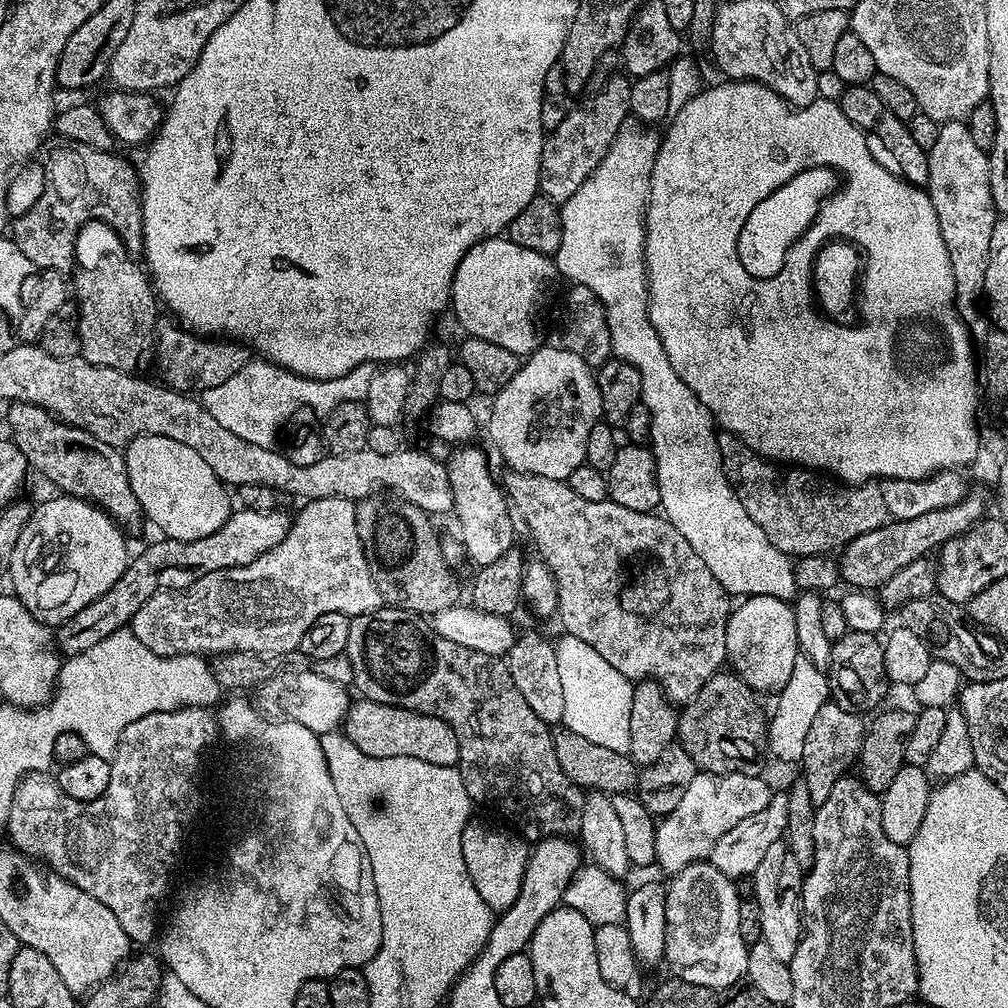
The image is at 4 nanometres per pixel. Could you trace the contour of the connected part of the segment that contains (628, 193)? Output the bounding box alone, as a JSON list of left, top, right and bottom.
[554,122,797,601]

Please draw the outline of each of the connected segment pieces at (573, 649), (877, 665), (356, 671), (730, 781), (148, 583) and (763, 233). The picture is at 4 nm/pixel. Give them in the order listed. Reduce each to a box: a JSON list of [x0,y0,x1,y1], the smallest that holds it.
[[555,634,633,753],[826,630,890,714],[346,606,585,842],[656,772,774,874],[55,508,290,657],[732,164,848,284]]

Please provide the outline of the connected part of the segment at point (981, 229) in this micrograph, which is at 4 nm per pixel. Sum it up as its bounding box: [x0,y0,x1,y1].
[926,120,998,313]

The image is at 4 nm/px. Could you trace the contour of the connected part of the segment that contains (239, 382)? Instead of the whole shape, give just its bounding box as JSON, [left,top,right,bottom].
[202,362,374,448]

